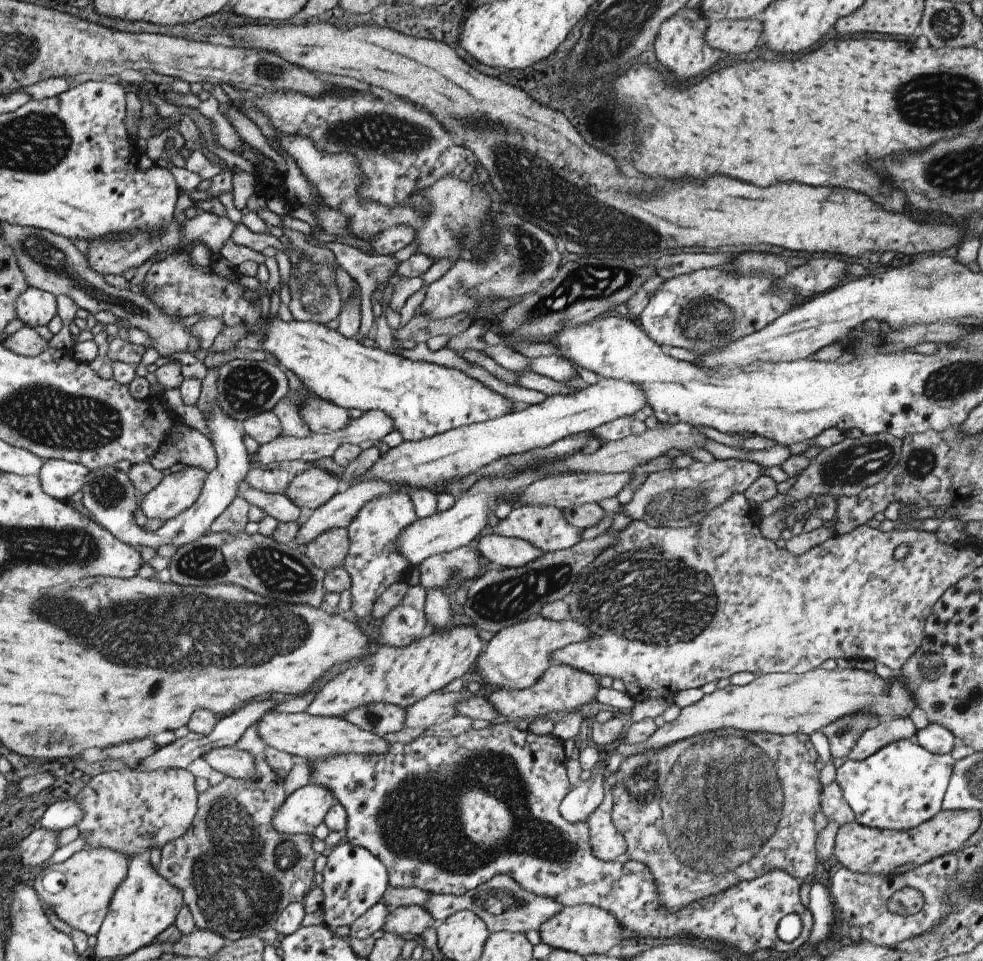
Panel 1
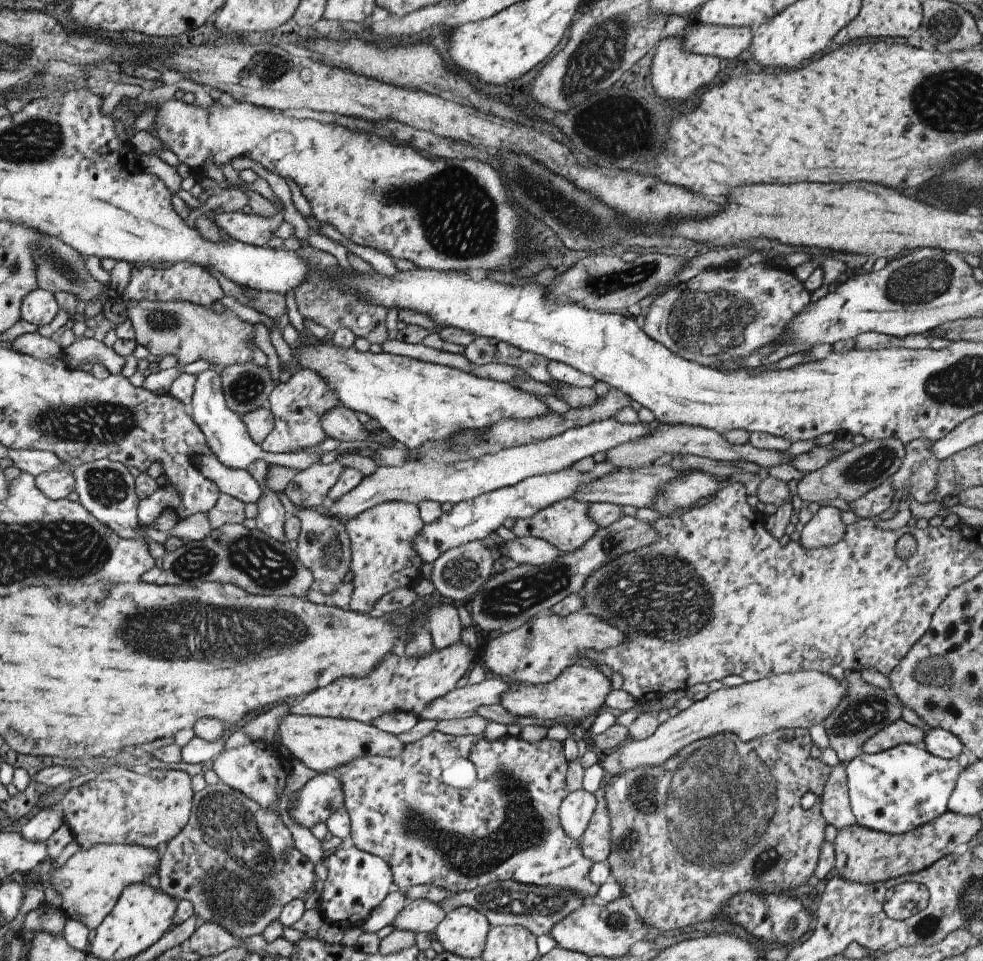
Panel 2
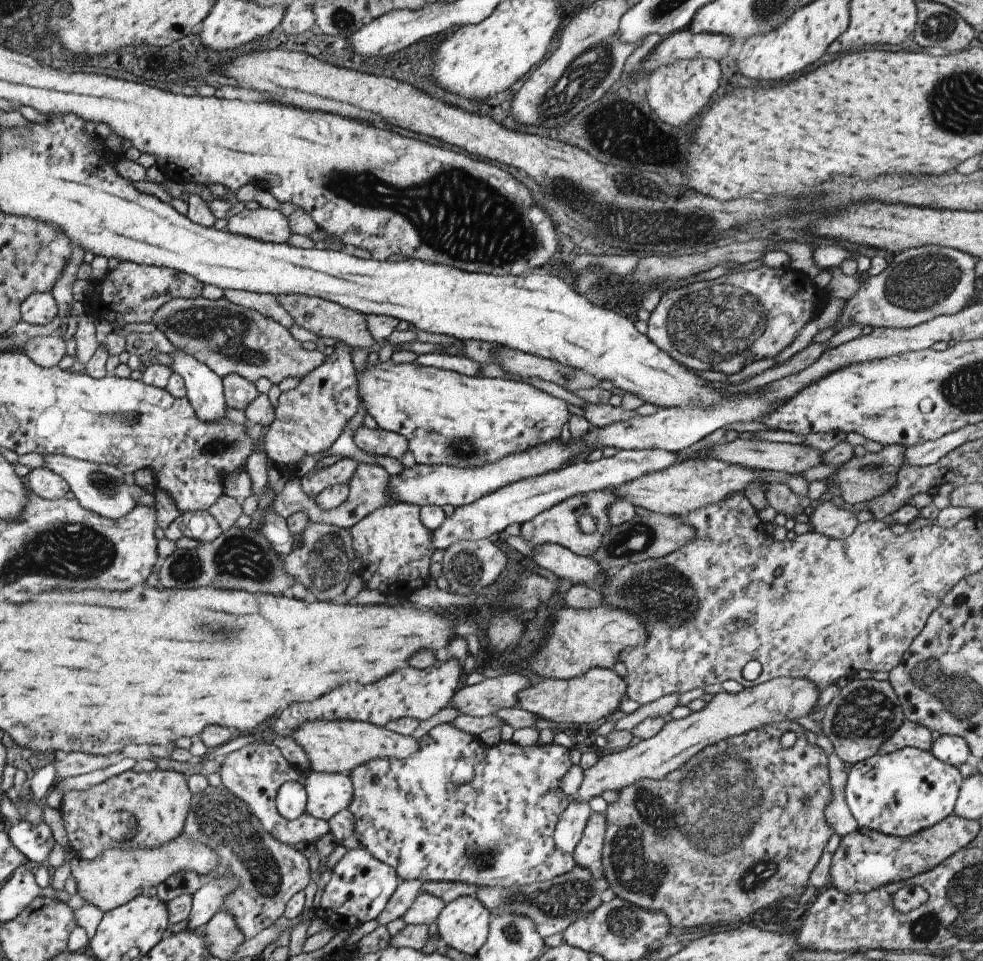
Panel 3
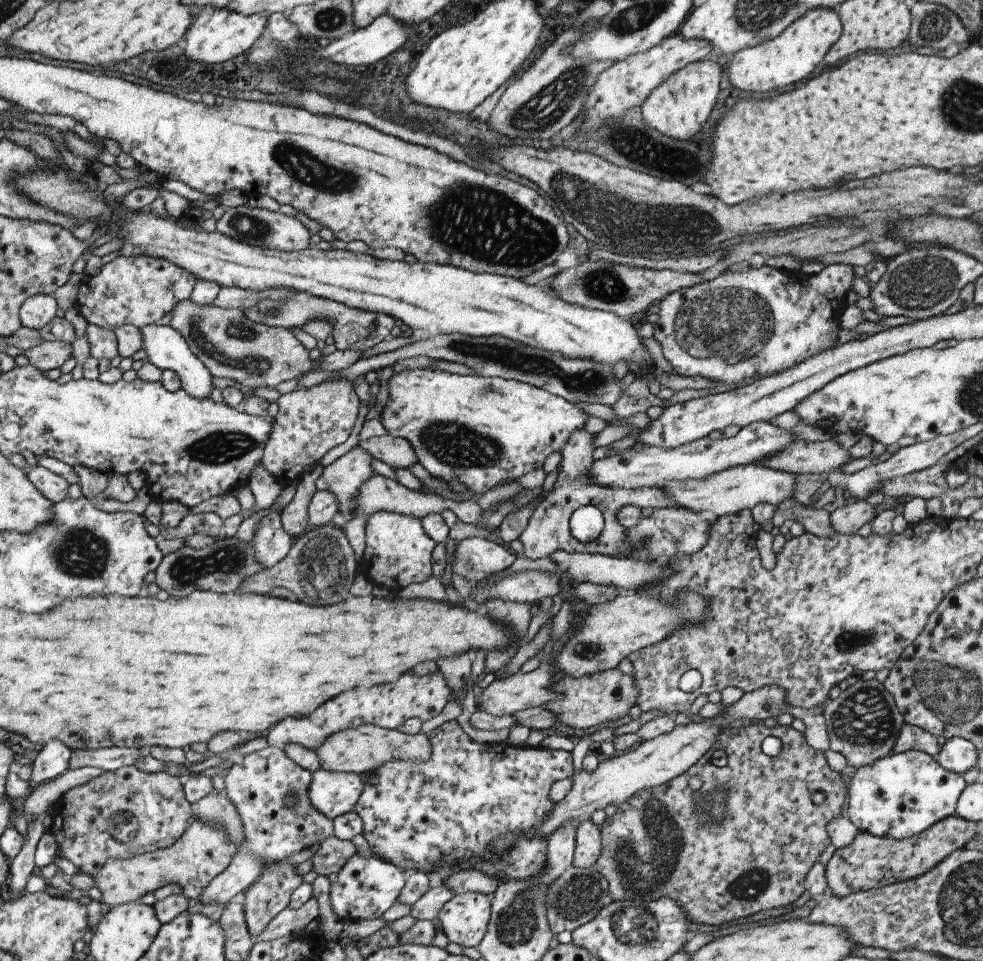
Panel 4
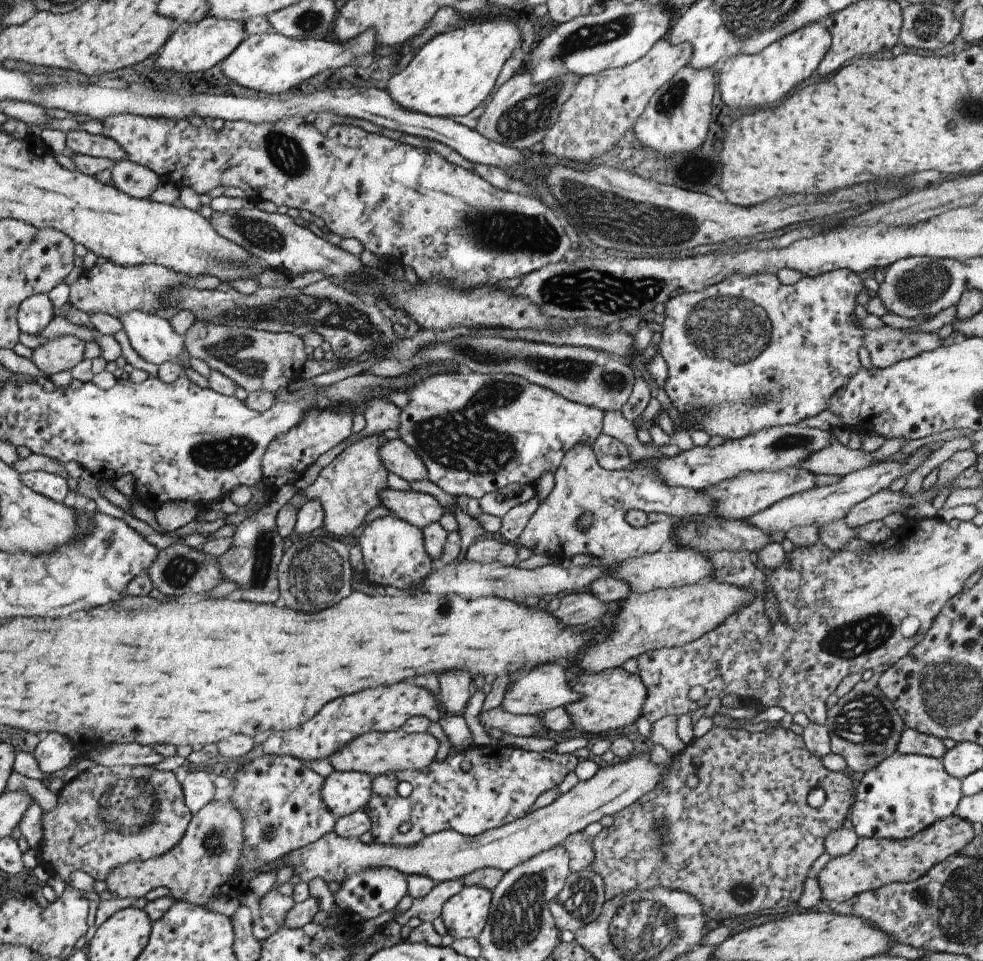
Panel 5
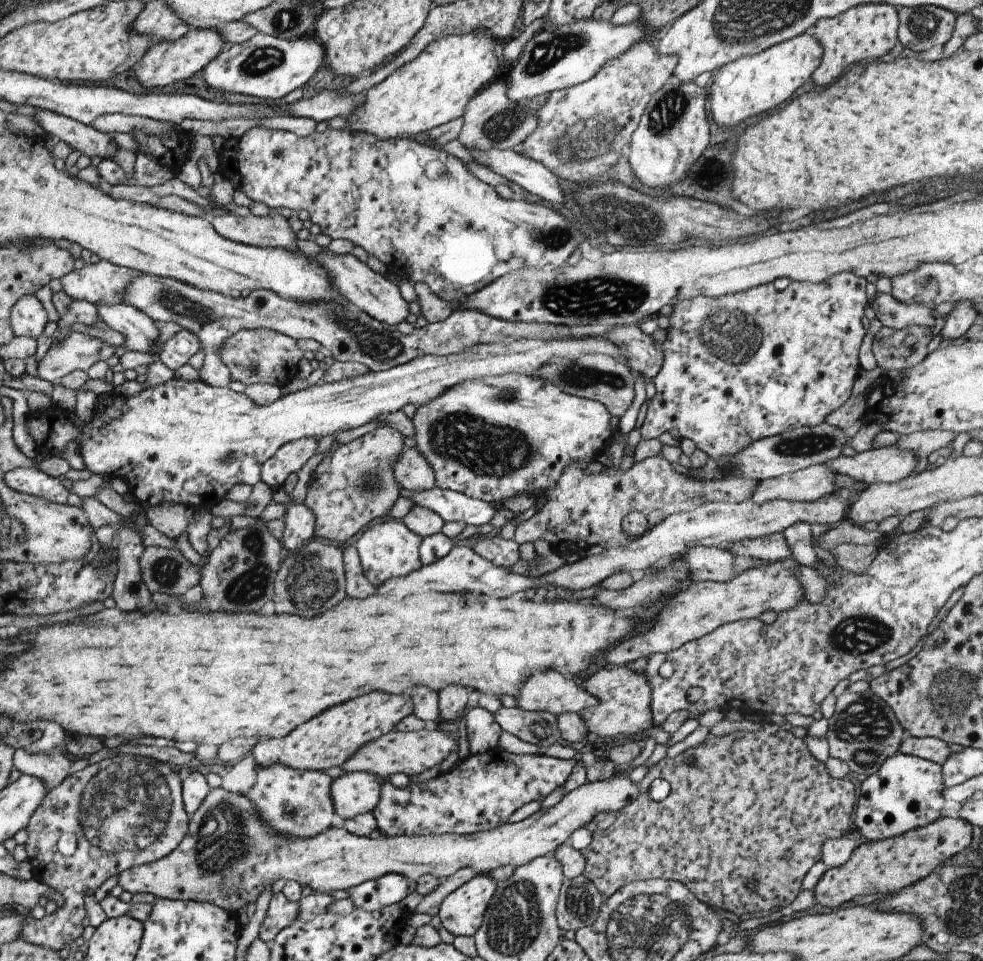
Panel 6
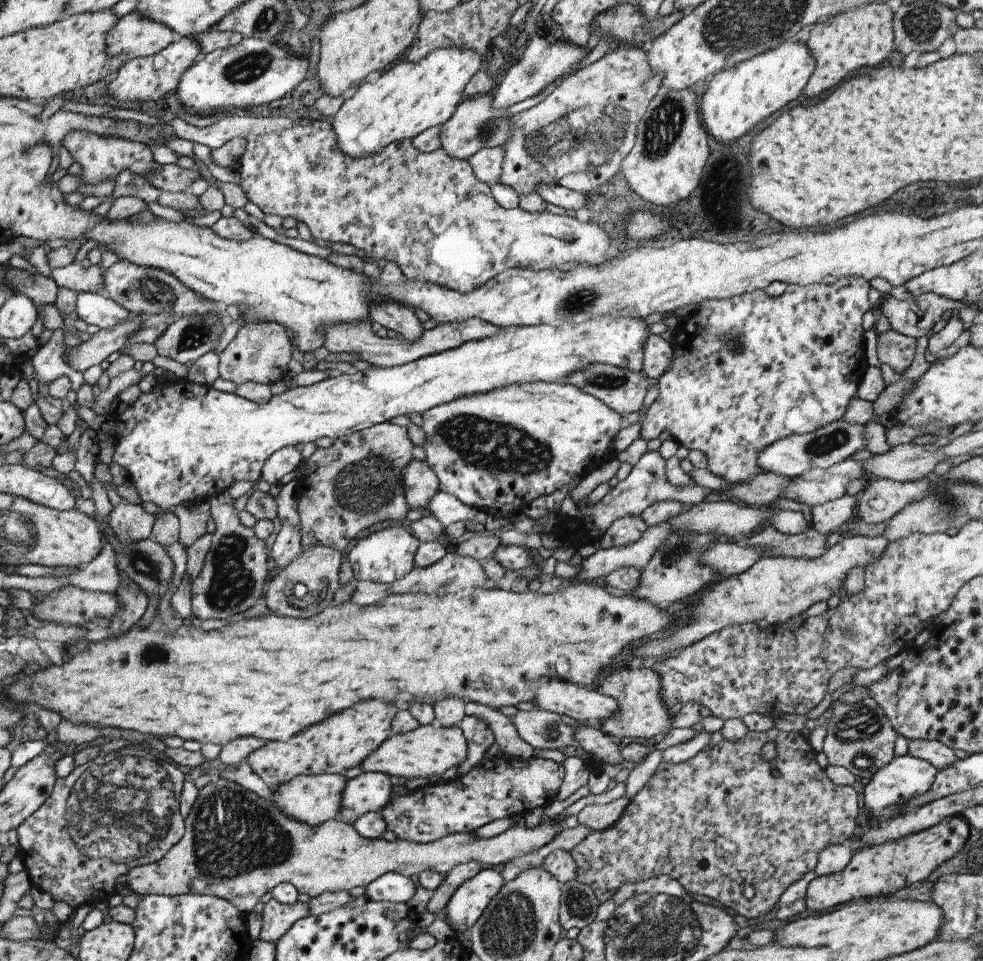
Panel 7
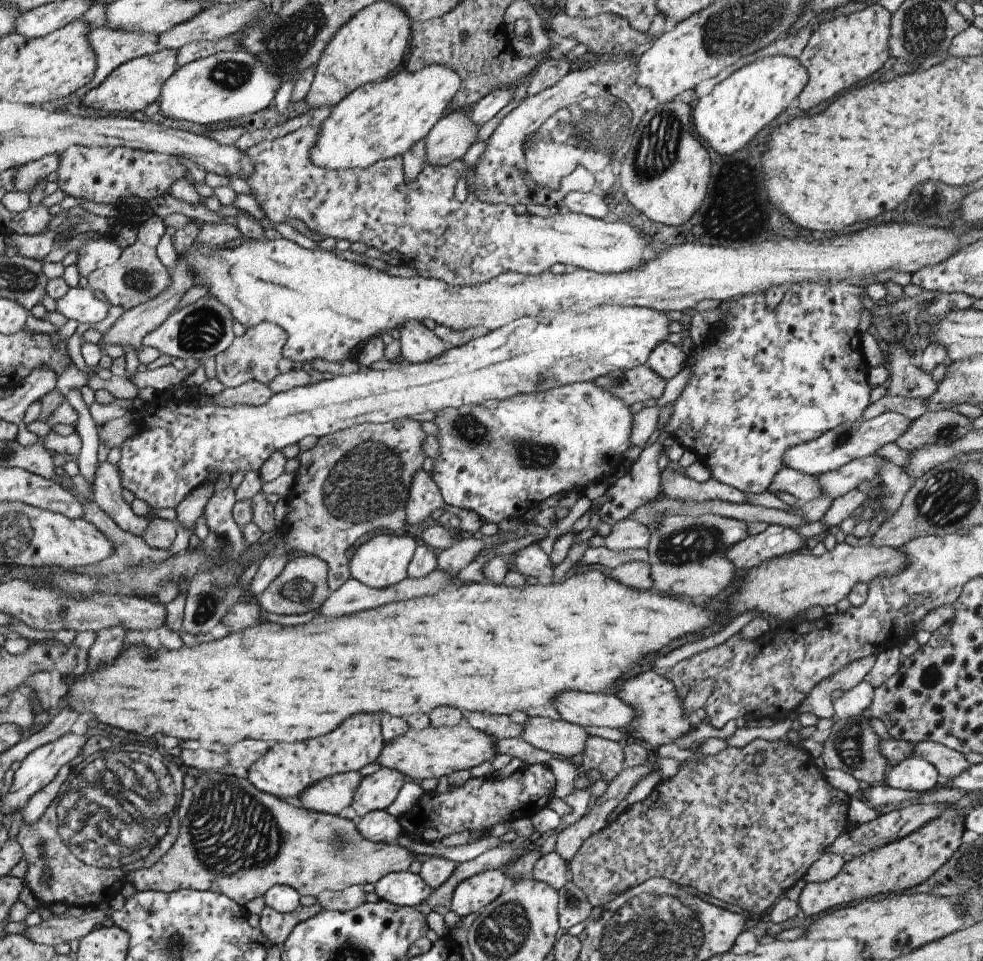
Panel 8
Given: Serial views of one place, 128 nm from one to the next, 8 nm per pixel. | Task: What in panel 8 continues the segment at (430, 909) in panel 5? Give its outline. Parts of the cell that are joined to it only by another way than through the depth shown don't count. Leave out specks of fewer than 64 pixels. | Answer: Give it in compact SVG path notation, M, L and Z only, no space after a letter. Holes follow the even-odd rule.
M528 841L527 843L519 844L517 849L512 846L504 848L498 846L487 850L484 854L478 856L478 858L474 858L474 860L458 863L454 872L452 872L450 878L442 884L442 887L436 888L433 891L427 900L428 905L433 912L444 916L451 910L452 894L458 887L458 884L489 869L505 869L506 866L518 860L533 843L534 841Z

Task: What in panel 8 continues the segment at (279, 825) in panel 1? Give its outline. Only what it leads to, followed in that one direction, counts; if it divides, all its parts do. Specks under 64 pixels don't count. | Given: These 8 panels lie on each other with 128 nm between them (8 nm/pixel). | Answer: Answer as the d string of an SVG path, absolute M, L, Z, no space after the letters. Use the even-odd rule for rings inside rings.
M380 767L377 772L367 775L360 782L351 806L358 817L364 817L370 812L387 810L407 781L402 772Z

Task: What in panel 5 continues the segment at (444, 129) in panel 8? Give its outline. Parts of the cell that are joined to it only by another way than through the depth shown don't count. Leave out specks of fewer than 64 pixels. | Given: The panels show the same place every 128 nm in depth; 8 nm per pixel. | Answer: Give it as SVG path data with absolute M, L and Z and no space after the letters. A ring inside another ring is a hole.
M523 67L500 85L494 98L488 102L475 129L488 140L494 139L497 143L517 151L537 148L546 136L547 130L558 120L562 105L571 97L580 79L581 76L568 73L563 74L561 78L554 77L536 84L533 74Z

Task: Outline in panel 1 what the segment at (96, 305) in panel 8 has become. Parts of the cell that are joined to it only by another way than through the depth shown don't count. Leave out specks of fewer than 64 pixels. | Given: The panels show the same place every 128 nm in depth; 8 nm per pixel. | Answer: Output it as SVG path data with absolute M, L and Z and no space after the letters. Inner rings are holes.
M217 402L209 412L202 412L202 415L212 435L210 442L212 442L216 454L217 467L208 473L196 502L184 512L180 512L178 516L165 521L158 530L146 532L143 527L134 524L134 508L130 504L130 498L136 498L137 492L134 490L135 486L132 484L130 476L126 472L120 472L120 468L116 470L115 465L96 468L86 474L84 486L81 488L83 494L81 503L100 526L106 528L110 534L124 544L129 544L138 551L144 546L157 549L159 546L168 544L172 544L178 549L180 546L198 540L200 536L208 532L212 522L230 506L230 502L234 498L238 497L238 484L250 470L250 454L244 444L246 432L242 425L234 418L230 418Z

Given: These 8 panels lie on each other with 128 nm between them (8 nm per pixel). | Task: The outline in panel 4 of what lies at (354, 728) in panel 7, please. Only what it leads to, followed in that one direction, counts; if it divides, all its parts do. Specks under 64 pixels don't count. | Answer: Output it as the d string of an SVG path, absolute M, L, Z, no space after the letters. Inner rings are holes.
M408 672L392 684L382 684L382 686L374 686L374 688L354 688L350 692L344 692L344 694L324 702L310 716L280 720L270 730L266 739L270 746L282 750L286 744L294 742L294 744L302 744L302 746L315 751L325 742L327 736L348 727L373 724L385 729L397 729L406 720L414 717L424 723L438 716L451 699L451 688L446 684L444 675L440 672L434 672L430 676L414 676Z

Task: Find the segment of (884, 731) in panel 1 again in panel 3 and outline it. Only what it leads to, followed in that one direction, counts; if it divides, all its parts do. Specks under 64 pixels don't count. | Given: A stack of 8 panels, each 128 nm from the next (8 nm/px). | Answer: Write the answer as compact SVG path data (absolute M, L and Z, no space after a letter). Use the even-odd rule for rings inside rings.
M910 720L903 722L888 740L879 748L880 754L888 754L904 747L916 747L923 751L930 751L932 746L932 732L924 725Z

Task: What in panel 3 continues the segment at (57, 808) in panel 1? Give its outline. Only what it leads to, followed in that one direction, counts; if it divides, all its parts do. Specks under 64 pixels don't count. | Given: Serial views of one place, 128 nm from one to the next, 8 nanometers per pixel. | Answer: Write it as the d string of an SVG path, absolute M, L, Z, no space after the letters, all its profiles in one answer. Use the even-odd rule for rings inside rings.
M23 819L12 824L7 833L14 846L29 858L31 864L35 866L47 864L48 854L56 842L48 824L44 821L31 823Z

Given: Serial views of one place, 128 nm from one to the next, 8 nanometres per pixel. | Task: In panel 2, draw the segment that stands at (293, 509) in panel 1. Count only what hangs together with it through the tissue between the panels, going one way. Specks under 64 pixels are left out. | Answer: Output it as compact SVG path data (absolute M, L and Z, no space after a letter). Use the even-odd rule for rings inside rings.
M214 454L198 456L194 462L200 466L200 472L206 476L206 479L218 486L221 493L245 504L260 500L262 490L247 470L226 468Z

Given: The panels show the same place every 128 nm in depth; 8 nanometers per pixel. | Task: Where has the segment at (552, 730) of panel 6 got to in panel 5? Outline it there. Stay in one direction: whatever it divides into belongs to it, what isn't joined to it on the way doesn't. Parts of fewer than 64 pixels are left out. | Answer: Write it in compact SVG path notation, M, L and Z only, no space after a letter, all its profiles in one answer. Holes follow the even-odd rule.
M500 706L481 712L478 718L482 725L488 729L498 729L502 734L538 737L548 732L539 716L510 714Z

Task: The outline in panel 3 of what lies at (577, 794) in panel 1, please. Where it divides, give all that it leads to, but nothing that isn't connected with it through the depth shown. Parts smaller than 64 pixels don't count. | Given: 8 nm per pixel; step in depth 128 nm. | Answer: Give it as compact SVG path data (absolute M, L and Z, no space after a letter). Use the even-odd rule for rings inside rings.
M570 799L553 834L554 842L560 850L572 854L591 815L590 810L588 803Z

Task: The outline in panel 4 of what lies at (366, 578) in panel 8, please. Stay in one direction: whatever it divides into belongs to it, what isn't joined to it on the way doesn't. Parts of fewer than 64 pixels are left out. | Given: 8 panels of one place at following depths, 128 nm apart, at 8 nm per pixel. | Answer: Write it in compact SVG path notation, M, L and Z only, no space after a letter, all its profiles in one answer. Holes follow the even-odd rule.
M378 511L367 516L365 555L358 569L376 586L390 584L403 589L412 583L423 583L432 575L432 550L436 545L437 542L426 534L421 519L418 517L390 511Z

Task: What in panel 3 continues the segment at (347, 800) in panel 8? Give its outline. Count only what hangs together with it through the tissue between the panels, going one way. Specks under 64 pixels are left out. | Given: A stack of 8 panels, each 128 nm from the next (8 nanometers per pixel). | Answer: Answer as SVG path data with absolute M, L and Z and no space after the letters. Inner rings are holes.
M250 743L241 749L228 753L220 765L221 784L233 795L243 800L248 808L255 814L256 820L280 842L291 844L293 847L300 842L319 843L320 838L329 832L329 823L324 819L317 819L308 813L297 819L289 821L284 818L276 808L277 790L288 781L298 781L302 771L290 763L282 750L272 743ZM217 876L208 885L204 885L198 892L193 894L193 905L188 915L188 931L198 931L216 913L218 913L225 898L239 885L239 879L233 877L226 879Z

